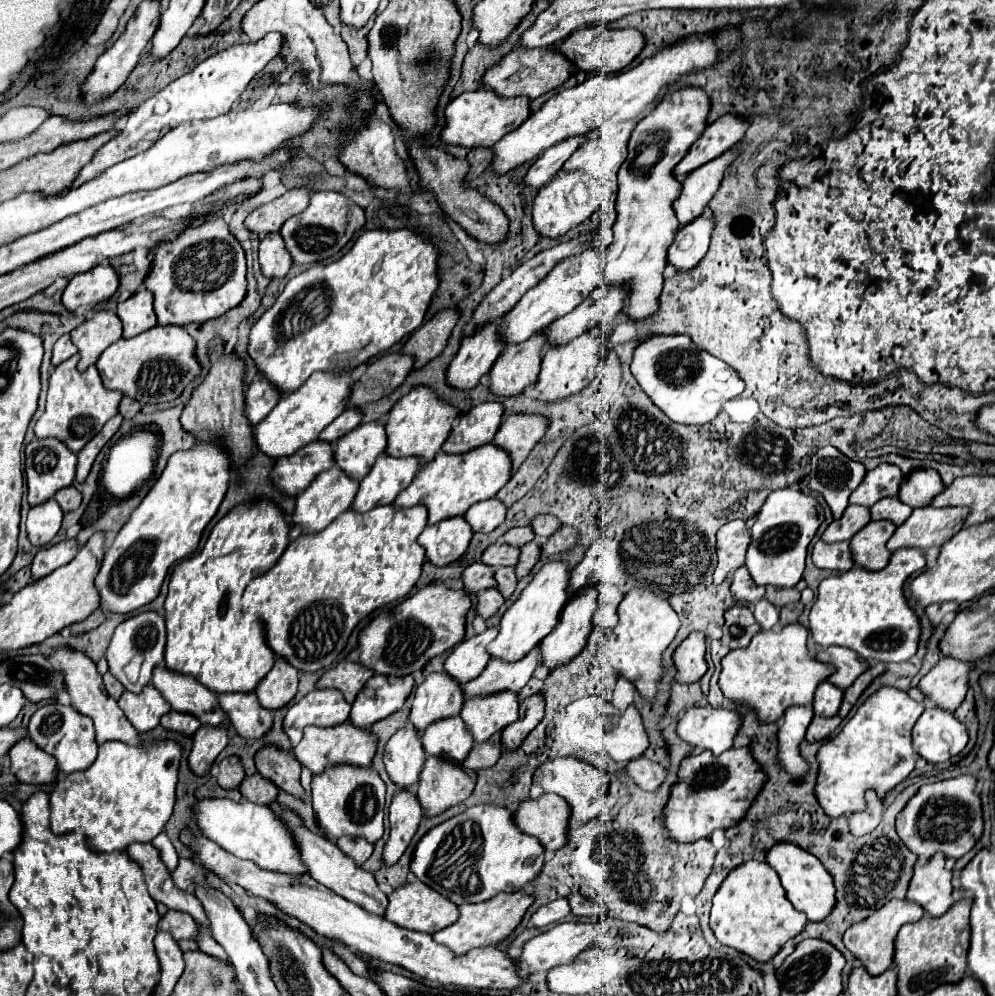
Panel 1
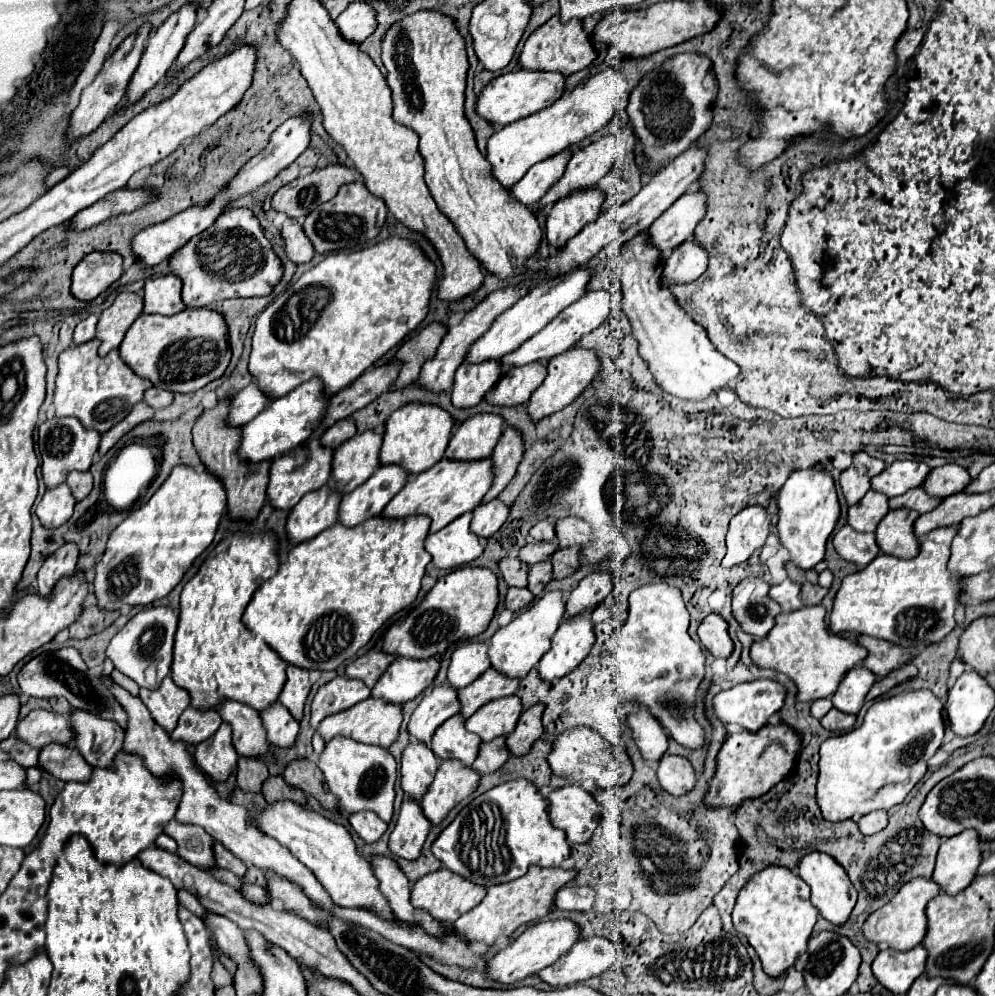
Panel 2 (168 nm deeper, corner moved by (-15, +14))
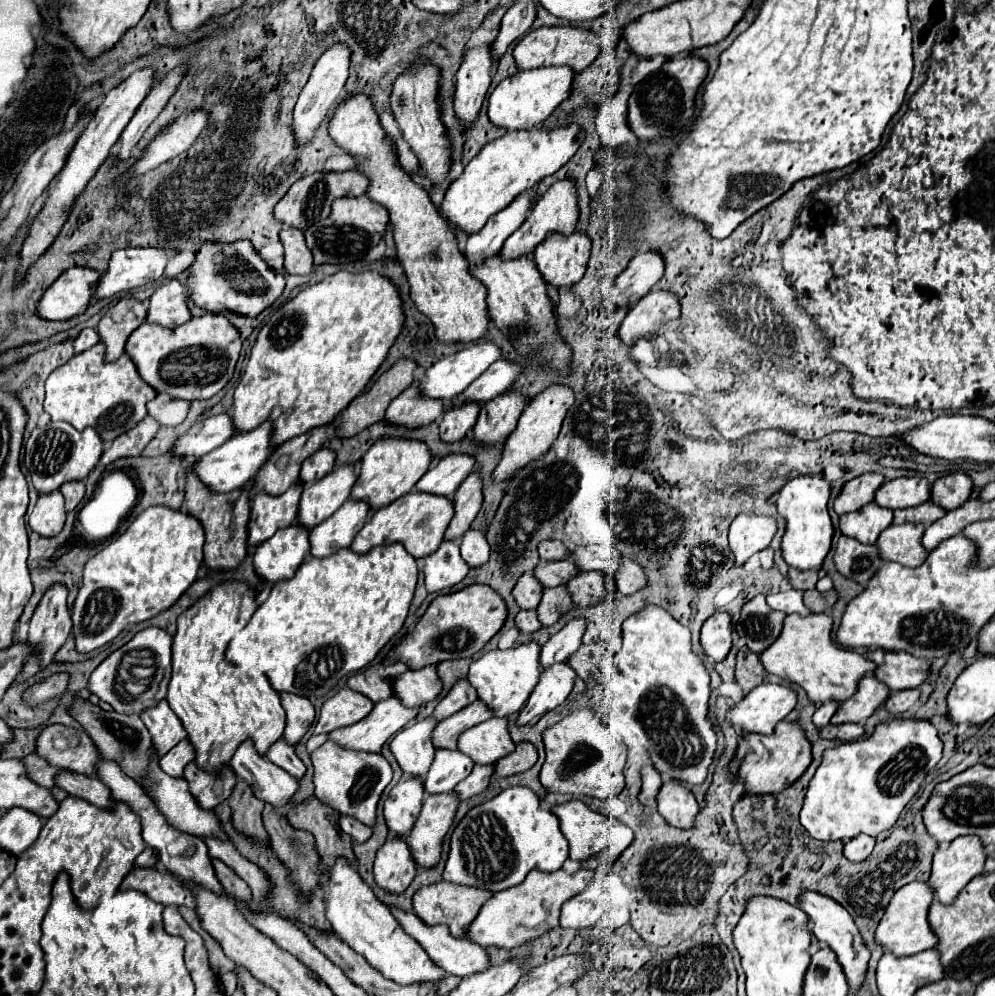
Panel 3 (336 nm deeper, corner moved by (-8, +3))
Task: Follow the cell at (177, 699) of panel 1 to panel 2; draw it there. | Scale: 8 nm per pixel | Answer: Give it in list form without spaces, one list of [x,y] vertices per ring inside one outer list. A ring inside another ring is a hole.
[[[223,700],[217,706],[217,712],[225,722],[233,728],[233,746],[239,756],[259,756],[269,750],[269,742],[265,738],[265,728],[257,710],[237,700]]]

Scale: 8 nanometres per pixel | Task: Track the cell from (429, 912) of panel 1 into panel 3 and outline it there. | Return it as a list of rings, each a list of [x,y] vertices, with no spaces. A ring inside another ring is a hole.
[[[440,881],[428,887],[422,887],[414,895],[414,913],[426,923],[426,925],[448,925],[452,937],[466,937],[466,931],[470,923],[476,919],[480,907],[484,905],[486,899],[490,899],[492,893],[476,887],[464,887],[448,881]]]

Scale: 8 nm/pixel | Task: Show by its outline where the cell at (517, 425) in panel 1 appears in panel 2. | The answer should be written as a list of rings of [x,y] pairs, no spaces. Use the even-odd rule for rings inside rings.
[[[505,426],[503,436],[499,438],[491,458],[495,460],[495,474],[497,476],[495,476],[491,490],[483,498],[483,502],[493,500],[509,484],[509,480],[515,476],[517,464],[519,464],[519,460],[523,460],[523,432],[517,434],[515,428]]]

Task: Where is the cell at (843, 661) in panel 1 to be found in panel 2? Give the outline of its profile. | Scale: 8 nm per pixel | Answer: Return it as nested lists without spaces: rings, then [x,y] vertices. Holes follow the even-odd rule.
[[[859,636],[857,640],[869,652],[869,656],[863,660],[863,666],[869,668],[871,672],[875,672],[877,676],[885,676],[887,672],[909,662],[907,648],[903,648],[903,646],[891,644],[887,640],[877,640],[871,636]]]

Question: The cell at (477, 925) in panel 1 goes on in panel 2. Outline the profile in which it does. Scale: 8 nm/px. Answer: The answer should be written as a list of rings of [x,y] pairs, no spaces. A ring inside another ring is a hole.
[[[531,866],[529,872],[513,882],[505,882],[499,886],[487,888],[485,898],[481,904],[477,904],[473,910],[463,914],[457,922],[455,928],[463,932],[465,938],[469,940],[479,940],[491,946],[497,938],[501,936],[511,936],[519,926],[541,920],[551,912],[555,894],[561,886],[565,886],[569,880],[575,878],[573,870],[563,870],[563,868],[539,868]]]

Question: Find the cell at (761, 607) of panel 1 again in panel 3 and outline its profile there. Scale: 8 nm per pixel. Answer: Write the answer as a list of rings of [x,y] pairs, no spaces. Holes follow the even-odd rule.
[[[790,589],[786,593],[774,593],[774,595],[768,595],[766,601],[772,609],[778,609],[778,611],[784,611],[784,613],[798,613],[798,615],[808,615],[810,609],[804,605],[802,601],[802,591],[796,591],[796,589]]]

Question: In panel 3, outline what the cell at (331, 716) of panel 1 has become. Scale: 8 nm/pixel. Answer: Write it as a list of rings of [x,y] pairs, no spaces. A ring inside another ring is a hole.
[[[340,689],[334,697],[330,697],[322,709],[320,709],[320,719],[316,723],[314,733],[332,733],[334,729],[340,727],[348,727],[354,725],[358,721],[362,721],[370,711],[372,711],[374,703],[352,691],[352,689]]]

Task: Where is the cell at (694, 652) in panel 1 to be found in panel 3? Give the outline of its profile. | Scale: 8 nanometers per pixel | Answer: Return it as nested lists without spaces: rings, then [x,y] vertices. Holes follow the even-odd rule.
[[[716,611],[712,617],[706,619],[706,623],[702,625],[702,633],[700,633],[700,643],[706,651],[706,655],[718,663],[724,661],[730,647],[732,647],[732,629],[730,629],[730,613],[724,611]]]

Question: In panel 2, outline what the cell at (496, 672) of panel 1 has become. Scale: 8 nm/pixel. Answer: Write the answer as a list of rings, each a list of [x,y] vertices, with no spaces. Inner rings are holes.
[[[489,668],[487,672],[483,672],[483,676],[479,676],[467,688],[459,690],[461,714],[469,718],[489,700],[515,694],[519,690],[519,684],[521,680],[511,680],[509,676],[503,676],[503,672],[499,672],[497,668]]]

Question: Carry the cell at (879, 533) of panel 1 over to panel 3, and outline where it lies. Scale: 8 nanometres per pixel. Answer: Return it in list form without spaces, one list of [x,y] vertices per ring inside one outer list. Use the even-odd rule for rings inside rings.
[[[890,525],[876,543],[880,557],[884,561],[896,561],[904,567],[920,567],[920,563],[928,557],[928,551],[922,547],[922,535],[924,525]]]

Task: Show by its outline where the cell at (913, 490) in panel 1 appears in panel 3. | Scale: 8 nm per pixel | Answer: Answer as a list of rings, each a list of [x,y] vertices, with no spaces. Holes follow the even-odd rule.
[[[954,473],[954,475],[946,475],[940,477],[934,485],[932,485],[932,501],[936,501],[940,507],[944,509],[956,509],[962,503],[968,501],[970,493],[972,493],[972,479],[964,473]]]

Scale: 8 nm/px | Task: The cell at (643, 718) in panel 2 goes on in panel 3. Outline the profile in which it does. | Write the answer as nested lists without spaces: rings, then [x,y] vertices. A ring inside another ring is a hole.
[[[652,763],[642,767],[642,789],[640,789],[640,803],[648,805],[650,801],[656,801],[656,795],[662,787],[660,773],[652,767]]]

